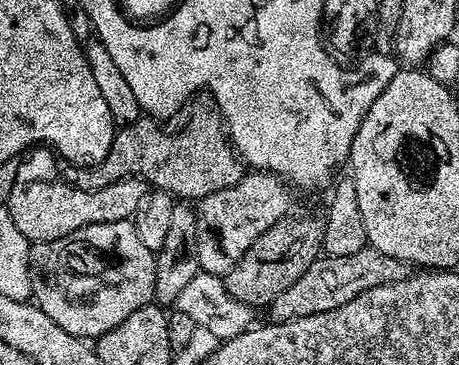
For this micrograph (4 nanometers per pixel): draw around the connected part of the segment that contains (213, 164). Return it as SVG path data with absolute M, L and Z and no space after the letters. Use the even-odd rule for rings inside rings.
M208 106L194 111L192 119L177 134L163 130L157 119L147 116L121 125L110 152L106 152L106 160L97 166L72 166L66 175L68 185L97 190L118 180L141 178L149 187L164 190L173 199L199 200L238 184L246 173L242 159L229 139L220 111Z

